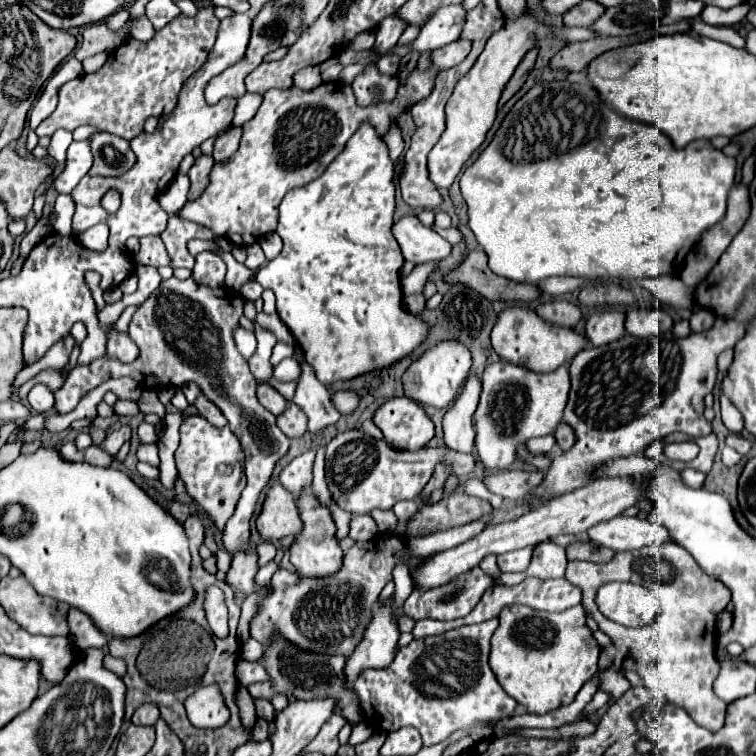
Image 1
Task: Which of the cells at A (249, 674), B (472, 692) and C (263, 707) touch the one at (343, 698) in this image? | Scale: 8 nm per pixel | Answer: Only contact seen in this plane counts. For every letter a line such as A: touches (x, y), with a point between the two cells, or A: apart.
A: touches (265, 681)
B: touches (359, 700)
C: touches (262, 698)

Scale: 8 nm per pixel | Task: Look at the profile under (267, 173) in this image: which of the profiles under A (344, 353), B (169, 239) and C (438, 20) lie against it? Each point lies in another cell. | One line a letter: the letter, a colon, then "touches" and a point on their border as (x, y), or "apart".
A: touches (318, 176)
B: touches (199, 224)
C: touches (444, 44)

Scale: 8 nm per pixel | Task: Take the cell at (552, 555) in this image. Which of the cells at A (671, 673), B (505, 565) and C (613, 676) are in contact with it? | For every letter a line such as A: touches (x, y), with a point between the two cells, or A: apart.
A: touches (566, 568)
B: touches (526, 566)
C: apart

